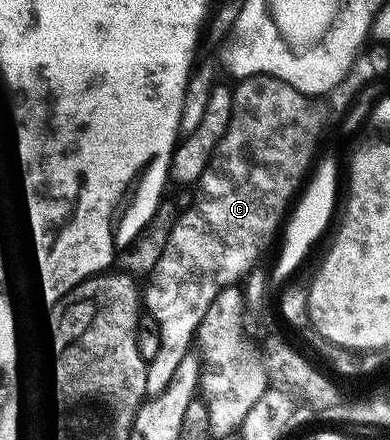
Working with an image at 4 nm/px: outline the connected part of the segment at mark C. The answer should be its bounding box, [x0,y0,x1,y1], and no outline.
[144,75,322,397]

